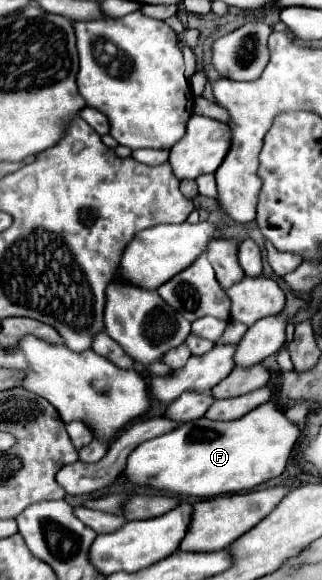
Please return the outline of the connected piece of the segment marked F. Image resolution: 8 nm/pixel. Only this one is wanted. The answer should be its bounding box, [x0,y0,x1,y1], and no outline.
[125,402,301,498]

